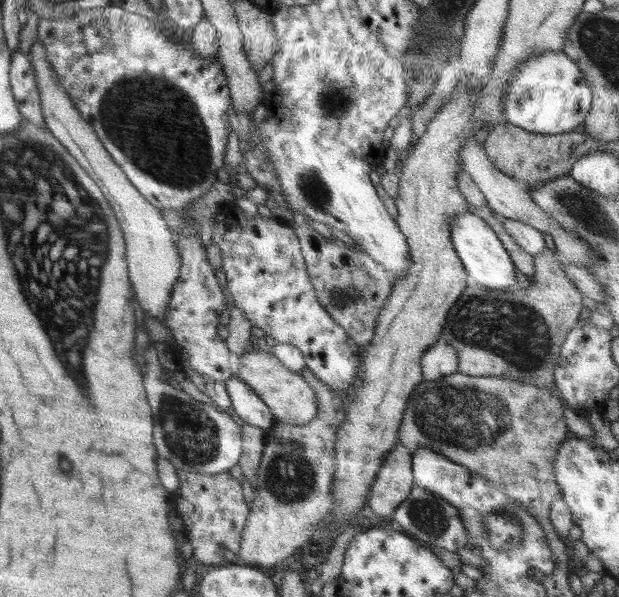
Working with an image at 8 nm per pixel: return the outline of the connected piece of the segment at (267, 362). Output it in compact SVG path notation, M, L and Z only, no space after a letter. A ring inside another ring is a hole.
M262 350L246 352L240 355L237 373L232 375L241 378L272 411L275 420L285 423L305 425L317 415L317 395L311 385L305 381L300 372L291 371L275 357L275 354Z

